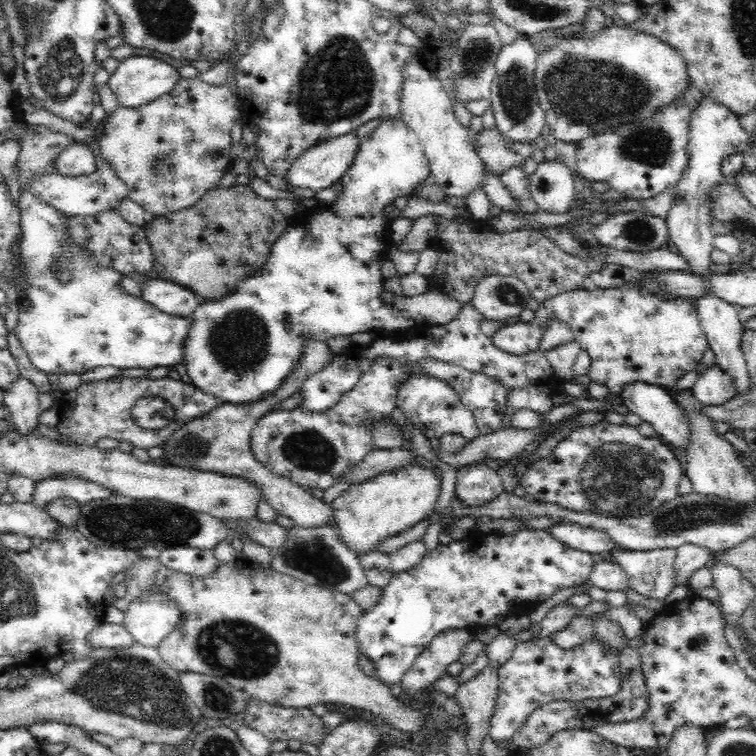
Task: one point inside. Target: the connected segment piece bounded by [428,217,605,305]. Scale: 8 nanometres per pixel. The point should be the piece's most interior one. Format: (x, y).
(546, 271)

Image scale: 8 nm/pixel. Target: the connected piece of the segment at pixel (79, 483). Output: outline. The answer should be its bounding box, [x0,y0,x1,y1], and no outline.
[33,476,111,510]

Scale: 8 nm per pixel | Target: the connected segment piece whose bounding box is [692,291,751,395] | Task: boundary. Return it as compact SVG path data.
M712 291L702 293L692 302L696 308L698 322L707 336L707 344L716 356L716 365L732 377L734 386L736 386L736 394L741 395L749 387L751 378L739 347L741 334L744 330L741 328L737 317L737 313L741 309L740 306L722 301Z

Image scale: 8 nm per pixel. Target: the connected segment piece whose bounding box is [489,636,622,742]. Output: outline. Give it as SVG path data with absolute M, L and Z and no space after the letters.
M544 636L524 640L514 648L512 656L498 669L498 692L492 715L489 718L489 734L495 742L509 741L512 735L526 722L528 715L551 700L584 700L584 698L608 699L621 687L622 670L620 652L607 648L602 640L588 638L582 645L565 650Z

